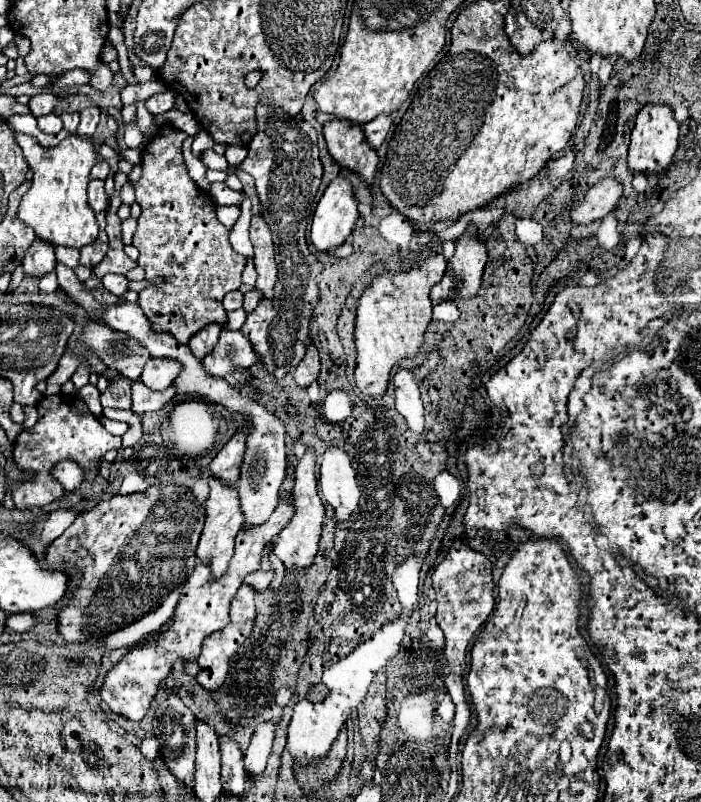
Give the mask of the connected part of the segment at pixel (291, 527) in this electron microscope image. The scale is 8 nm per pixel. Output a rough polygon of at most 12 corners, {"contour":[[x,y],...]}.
{"contour":[[306,449],[292,489],[296,513],[274,553],[288,569],[314,561],[324,503],[316,451]]}

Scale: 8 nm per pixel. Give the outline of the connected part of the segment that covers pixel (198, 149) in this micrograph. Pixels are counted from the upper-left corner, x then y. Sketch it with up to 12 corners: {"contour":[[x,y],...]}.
{"contour":[[206,131],[194,137],[192,155],[200,157],[202,151],[214,147],[212,139]]}

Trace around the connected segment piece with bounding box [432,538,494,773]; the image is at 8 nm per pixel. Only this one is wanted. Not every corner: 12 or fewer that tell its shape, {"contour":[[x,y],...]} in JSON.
{"contour":[[458,538],[432,573],[456,705],[450,761],[470,723],[462,673],[494,609],[486,555]]}

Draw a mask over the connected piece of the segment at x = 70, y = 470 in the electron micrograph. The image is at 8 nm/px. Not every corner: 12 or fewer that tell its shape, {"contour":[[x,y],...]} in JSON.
{"contour":[[74,461],[58,463],[52,473],[74,491],[82,483],[82,469]]}

